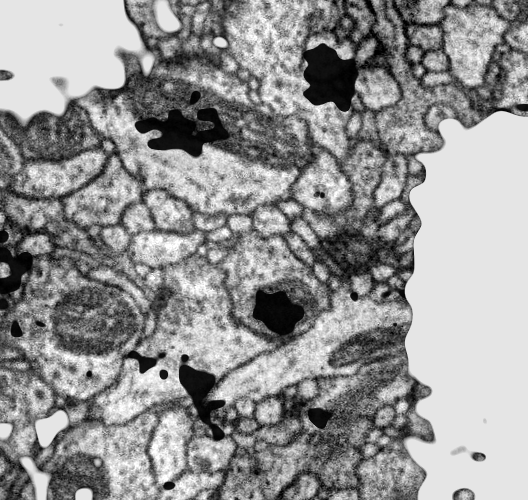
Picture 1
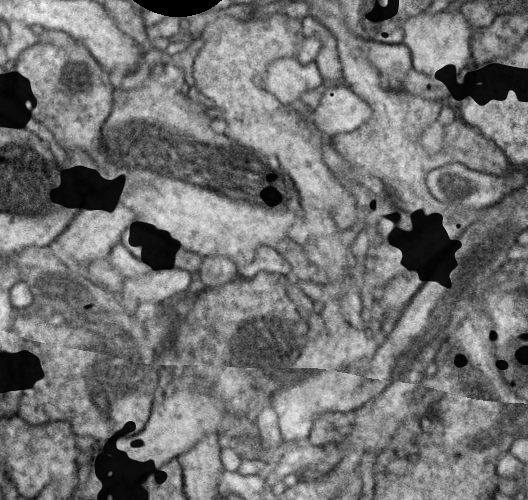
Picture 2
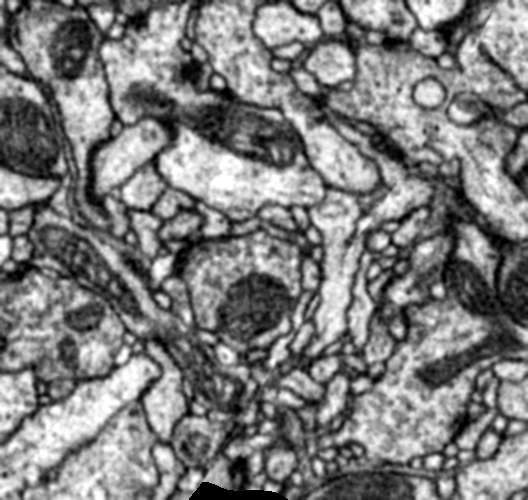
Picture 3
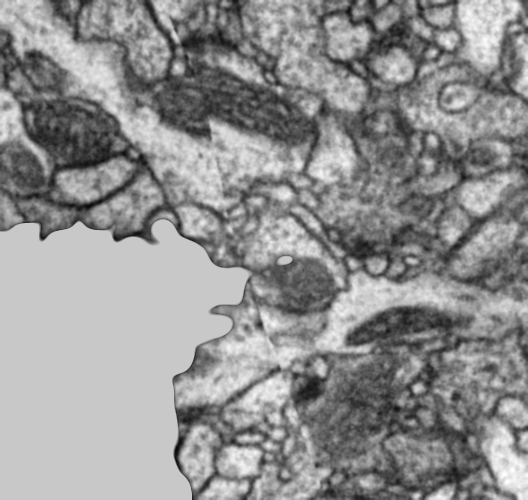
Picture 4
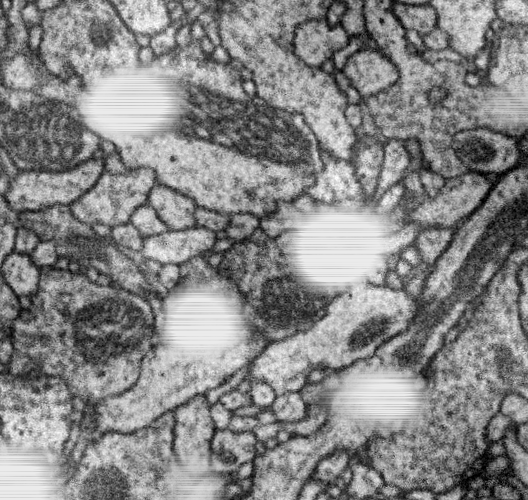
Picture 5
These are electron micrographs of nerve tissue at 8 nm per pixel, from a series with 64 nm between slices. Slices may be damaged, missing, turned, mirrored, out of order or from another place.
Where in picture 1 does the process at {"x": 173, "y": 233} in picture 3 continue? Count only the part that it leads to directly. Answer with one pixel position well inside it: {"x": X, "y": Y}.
{"x": 155, "y": 249}

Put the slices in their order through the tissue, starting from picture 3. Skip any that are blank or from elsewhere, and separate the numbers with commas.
3, 2, 5, 1, 4

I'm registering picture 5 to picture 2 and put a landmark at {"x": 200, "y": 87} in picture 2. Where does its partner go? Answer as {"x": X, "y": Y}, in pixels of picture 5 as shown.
{"x": 226, "y": 48}

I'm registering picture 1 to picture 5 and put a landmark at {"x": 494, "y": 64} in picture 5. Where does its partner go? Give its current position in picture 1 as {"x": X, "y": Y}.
{"x": 498, "y": 90}

